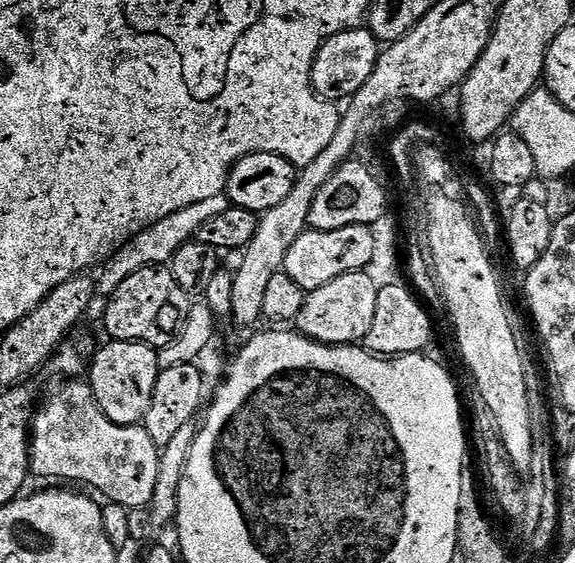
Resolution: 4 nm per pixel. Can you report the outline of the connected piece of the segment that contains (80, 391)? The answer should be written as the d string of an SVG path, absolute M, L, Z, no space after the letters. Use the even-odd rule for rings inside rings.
M58 380L46 390L32 414L28 443L30 446L30 468L42 478L63 478L63 483L83 482L94 490L99 490L104 499L116 505L125 506L134 512L143 506L149 507L154 499L156 476L158 475L158 456L160 448L148 436L145 425L121 426L112 424L108 416L96 404L94 393L86 380Z

